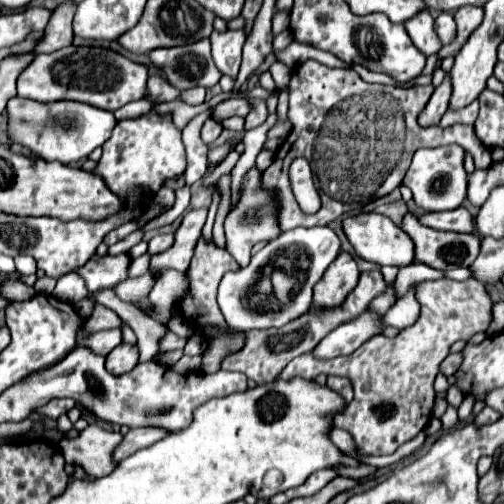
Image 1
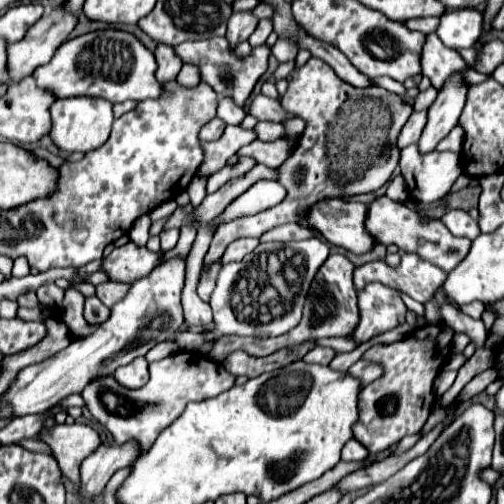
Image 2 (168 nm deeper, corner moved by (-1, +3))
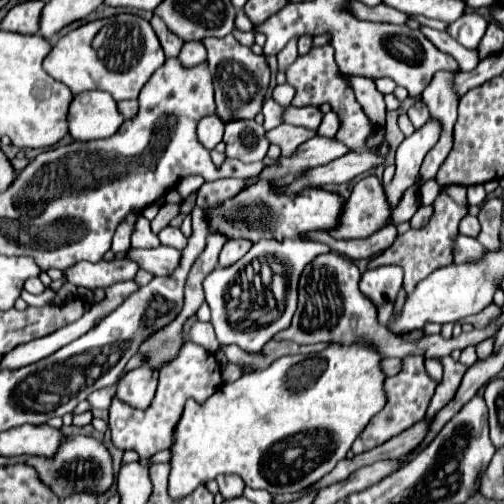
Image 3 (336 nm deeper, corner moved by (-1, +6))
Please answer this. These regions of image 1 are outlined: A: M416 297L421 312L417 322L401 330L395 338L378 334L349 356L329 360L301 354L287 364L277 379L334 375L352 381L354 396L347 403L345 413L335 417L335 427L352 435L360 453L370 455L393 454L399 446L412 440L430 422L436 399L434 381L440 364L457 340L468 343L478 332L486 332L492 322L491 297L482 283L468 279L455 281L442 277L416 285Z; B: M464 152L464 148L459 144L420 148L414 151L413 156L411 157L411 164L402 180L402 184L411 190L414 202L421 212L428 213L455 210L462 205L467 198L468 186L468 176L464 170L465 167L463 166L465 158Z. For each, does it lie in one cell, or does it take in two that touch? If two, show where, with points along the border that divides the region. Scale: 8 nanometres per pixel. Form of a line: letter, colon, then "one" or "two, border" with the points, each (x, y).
A: one
B: one

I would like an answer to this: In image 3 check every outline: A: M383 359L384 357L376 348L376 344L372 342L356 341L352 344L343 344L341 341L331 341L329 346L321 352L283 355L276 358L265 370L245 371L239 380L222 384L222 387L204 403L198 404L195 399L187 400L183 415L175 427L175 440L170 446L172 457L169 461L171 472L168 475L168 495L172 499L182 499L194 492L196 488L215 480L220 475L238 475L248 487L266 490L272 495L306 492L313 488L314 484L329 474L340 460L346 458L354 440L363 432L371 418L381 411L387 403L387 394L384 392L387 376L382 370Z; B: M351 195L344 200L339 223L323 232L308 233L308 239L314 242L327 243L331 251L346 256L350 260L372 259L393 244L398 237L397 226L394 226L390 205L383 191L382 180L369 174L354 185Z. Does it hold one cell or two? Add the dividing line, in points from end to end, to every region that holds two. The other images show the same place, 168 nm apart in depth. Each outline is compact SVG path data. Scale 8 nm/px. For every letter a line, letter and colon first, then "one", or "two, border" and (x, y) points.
A: one
B: two, border (391, 221), (366, 237), (337, 239), (325, 231), (323, 232)

